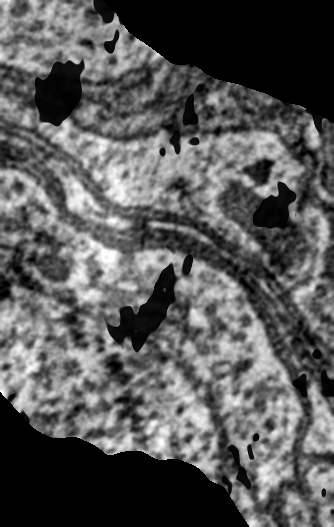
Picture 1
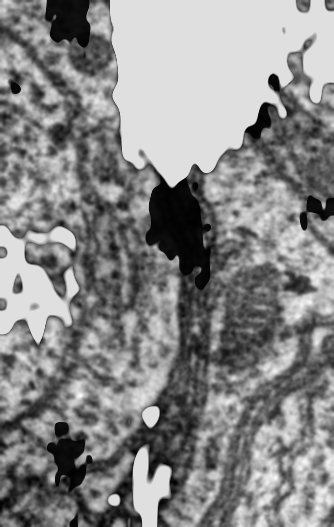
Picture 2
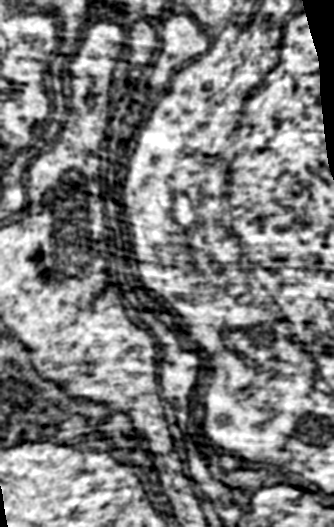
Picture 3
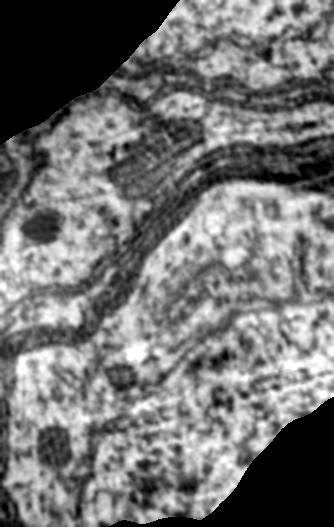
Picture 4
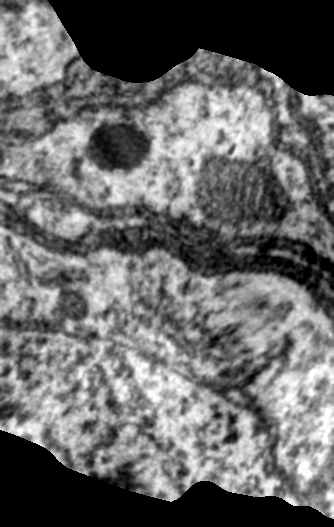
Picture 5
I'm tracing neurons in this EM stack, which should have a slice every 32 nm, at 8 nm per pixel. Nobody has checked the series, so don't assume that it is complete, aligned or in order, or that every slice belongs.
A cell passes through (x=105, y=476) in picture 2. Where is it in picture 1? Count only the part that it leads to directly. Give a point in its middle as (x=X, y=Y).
(x=327, y=435)

